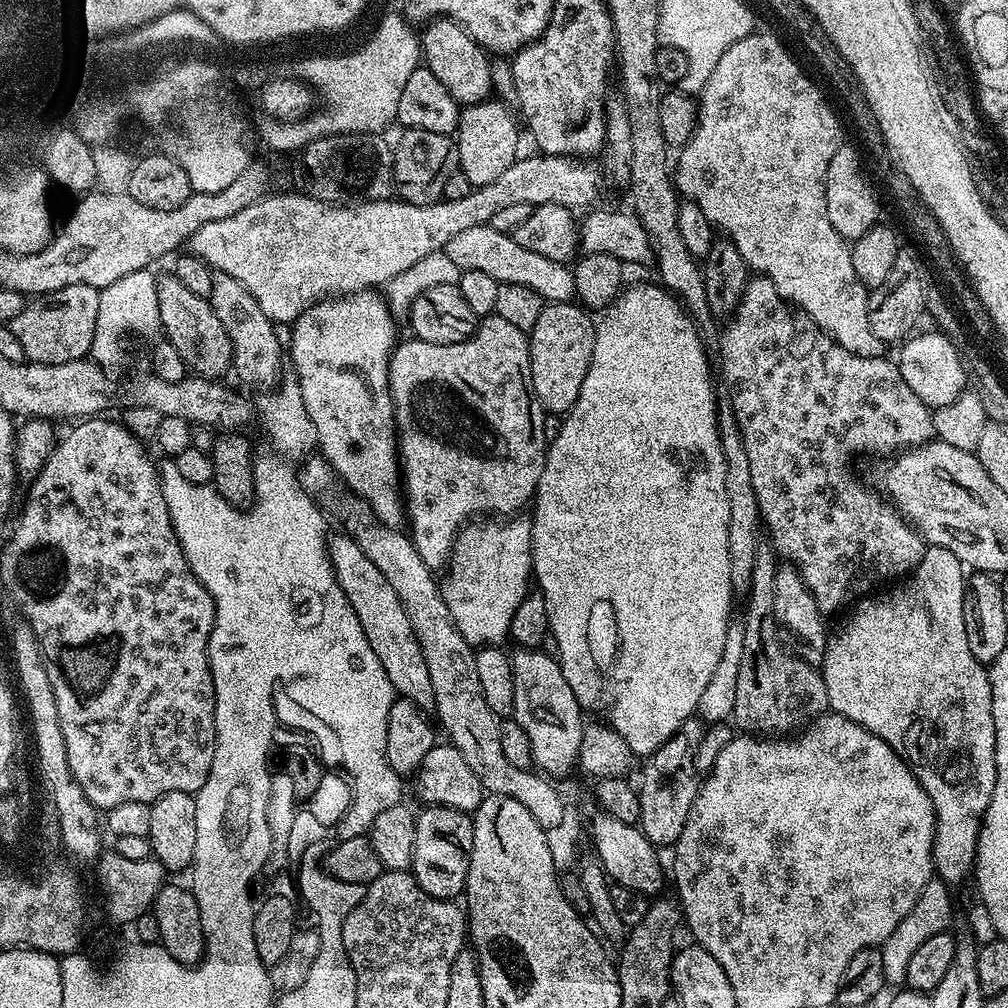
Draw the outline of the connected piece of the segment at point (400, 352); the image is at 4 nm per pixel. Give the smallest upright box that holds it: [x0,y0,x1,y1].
[388,314,550,570]

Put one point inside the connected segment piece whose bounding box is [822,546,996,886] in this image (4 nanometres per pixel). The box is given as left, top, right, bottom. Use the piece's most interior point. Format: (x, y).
(901, 667)

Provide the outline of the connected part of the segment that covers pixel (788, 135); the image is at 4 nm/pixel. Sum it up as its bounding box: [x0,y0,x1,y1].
[674,30,886,357]

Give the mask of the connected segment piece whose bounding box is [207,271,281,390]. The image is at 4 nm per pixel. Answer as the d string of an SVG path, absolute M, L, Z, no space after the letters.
M213 271L210 294L207 296L214 314L218 314L218 322L226 326L226 334L232 343L232 368L248 384L260 390L272 390L277 387L280 376L280 340L276 337L277 325L266 314L262 314L262 306L254 302L254 294L238 282L238 278L230 278L230 274Z

